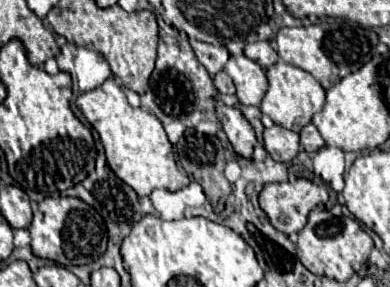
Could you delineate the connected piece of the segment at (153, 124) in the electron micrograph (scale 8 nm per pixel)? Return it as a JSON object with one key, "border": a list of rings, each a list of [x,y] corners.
{"border":[[[108,78],[102,86],[80,94],[76,98],[76,106],[98,130],[112,172],[132,186],[138,196],[150,196],[150,192],[156,188],[176,192],[188,184],[188,178],[180,174],[174,162],[172,144],[164,132],[162,122],[142,108],[132,108],[114,78]]]}

